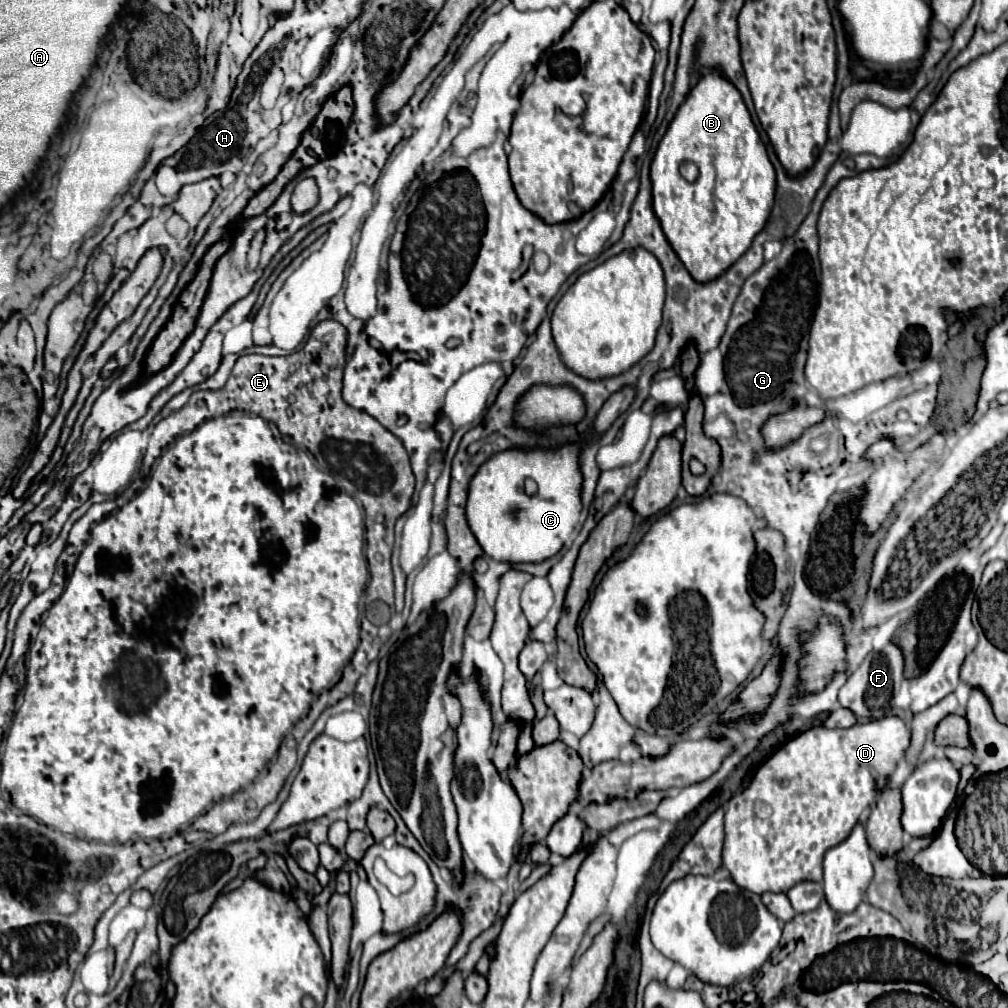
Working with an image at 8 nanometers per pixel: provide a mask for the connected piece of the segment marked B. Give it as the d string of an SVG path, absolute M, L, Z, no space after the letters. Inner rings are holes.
M706 69L700 75L700 83L690 89L686 101L680 105L652 159L650 179L652 205L656 217L660 219L662 231L692 279L698 283L708 283L720 277L740 255L744 255L744 251L748 251L752 239L766 225L774 203L776 171L740 91L718 69ZM682 161L694 161L698 165L700 175L696 183L688 183L684 177L680 177L678 167Z

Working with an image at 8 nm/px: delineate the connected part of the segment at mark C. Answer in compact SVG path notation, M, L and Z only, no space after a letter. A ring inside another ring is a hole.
M566 443L562 447L534 447L534 449L506 449L494 453L486 463L480 465L468 485L466 519L468 527L480 543L482 551L490 559L507 563L537 563L554 557L582 515L580 499L580 443ZM532 477L538 483L538 495L526 497L524 481Z

